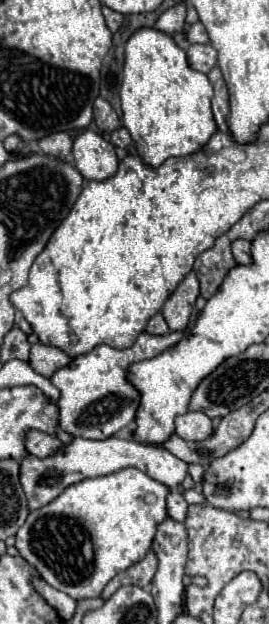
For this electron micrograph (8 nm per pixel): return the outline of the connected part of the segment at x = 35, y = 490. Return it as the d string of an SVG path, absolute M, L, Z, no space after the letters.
M115 435L105 441L75 437L71 443L65 443L61 447L61 451L45 457L45 459L37 459L35 455L25 455L21 459L21 487L25 491L29 511L35 511L35 509L41 509L47 503L51 503L57 495L61 495L61 491L65 491L73 483L79 483L89 477L109 475L109 473L121 471L125 467L137 467L151 479L155 479L171 489L175 489L187 475L187 463L177 459L173 453L169 453L163 447L141 445L133 439L119 439Z

